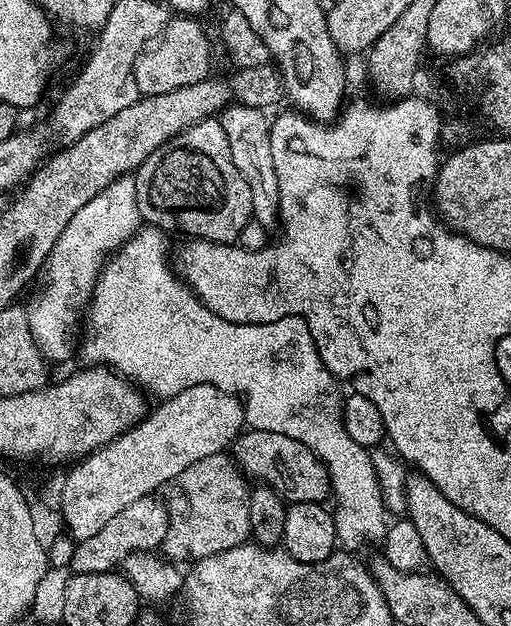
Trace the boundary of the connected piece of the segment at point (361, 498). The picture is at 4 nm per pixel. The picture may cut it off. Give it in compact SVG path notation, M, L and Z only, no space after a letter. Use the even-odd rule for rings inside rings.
M141 227L104 262L92 289L92 300L88 302L79 356L84 356L88 360L85 362L92 365L105 364L115 369L120 376L131 379L145 394L156 396L156 399L173 397L195 385L213 385L236 394L243 400L244 420L251 428L278 431L278 435L298 439L298 443L310 447L310 451L314 451L316 458L324 464L331 479L332 493L340 500L340 506L334 509L337 542L348 551L356 551L352 549L368 545L371 541L383 542L390 521L386 519L374 463L369 450L346 435L341 386L326 363L322 363L314 335L310 335L310 327L303 317L264 319L259 322L261 325L235 325L233 321L222 319L200 302L189 285L178 276L173 262L172 265L168 262L168 241L164 237L167 237L165 230Z

